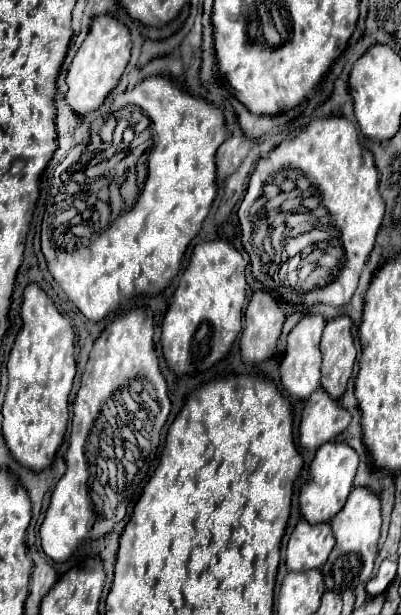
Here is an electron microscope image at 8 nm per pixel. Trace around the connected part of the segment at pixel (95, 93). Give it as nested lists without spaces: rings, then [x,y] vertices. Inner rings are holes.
[[[97,16],[91,24],[91,30],[87,34],[87,38],[83,40],[81,48],[77,50],[69,74],[67,74],[67,82],[69,82],[69,106],[73,108],[75,114],[85,116],[93,110],[97,110],[107,94],[117,86],[127,62],[131,56],[131,34],[127,30],[125,24],[121,24],[119,20],[115,20],[113,16]]]

